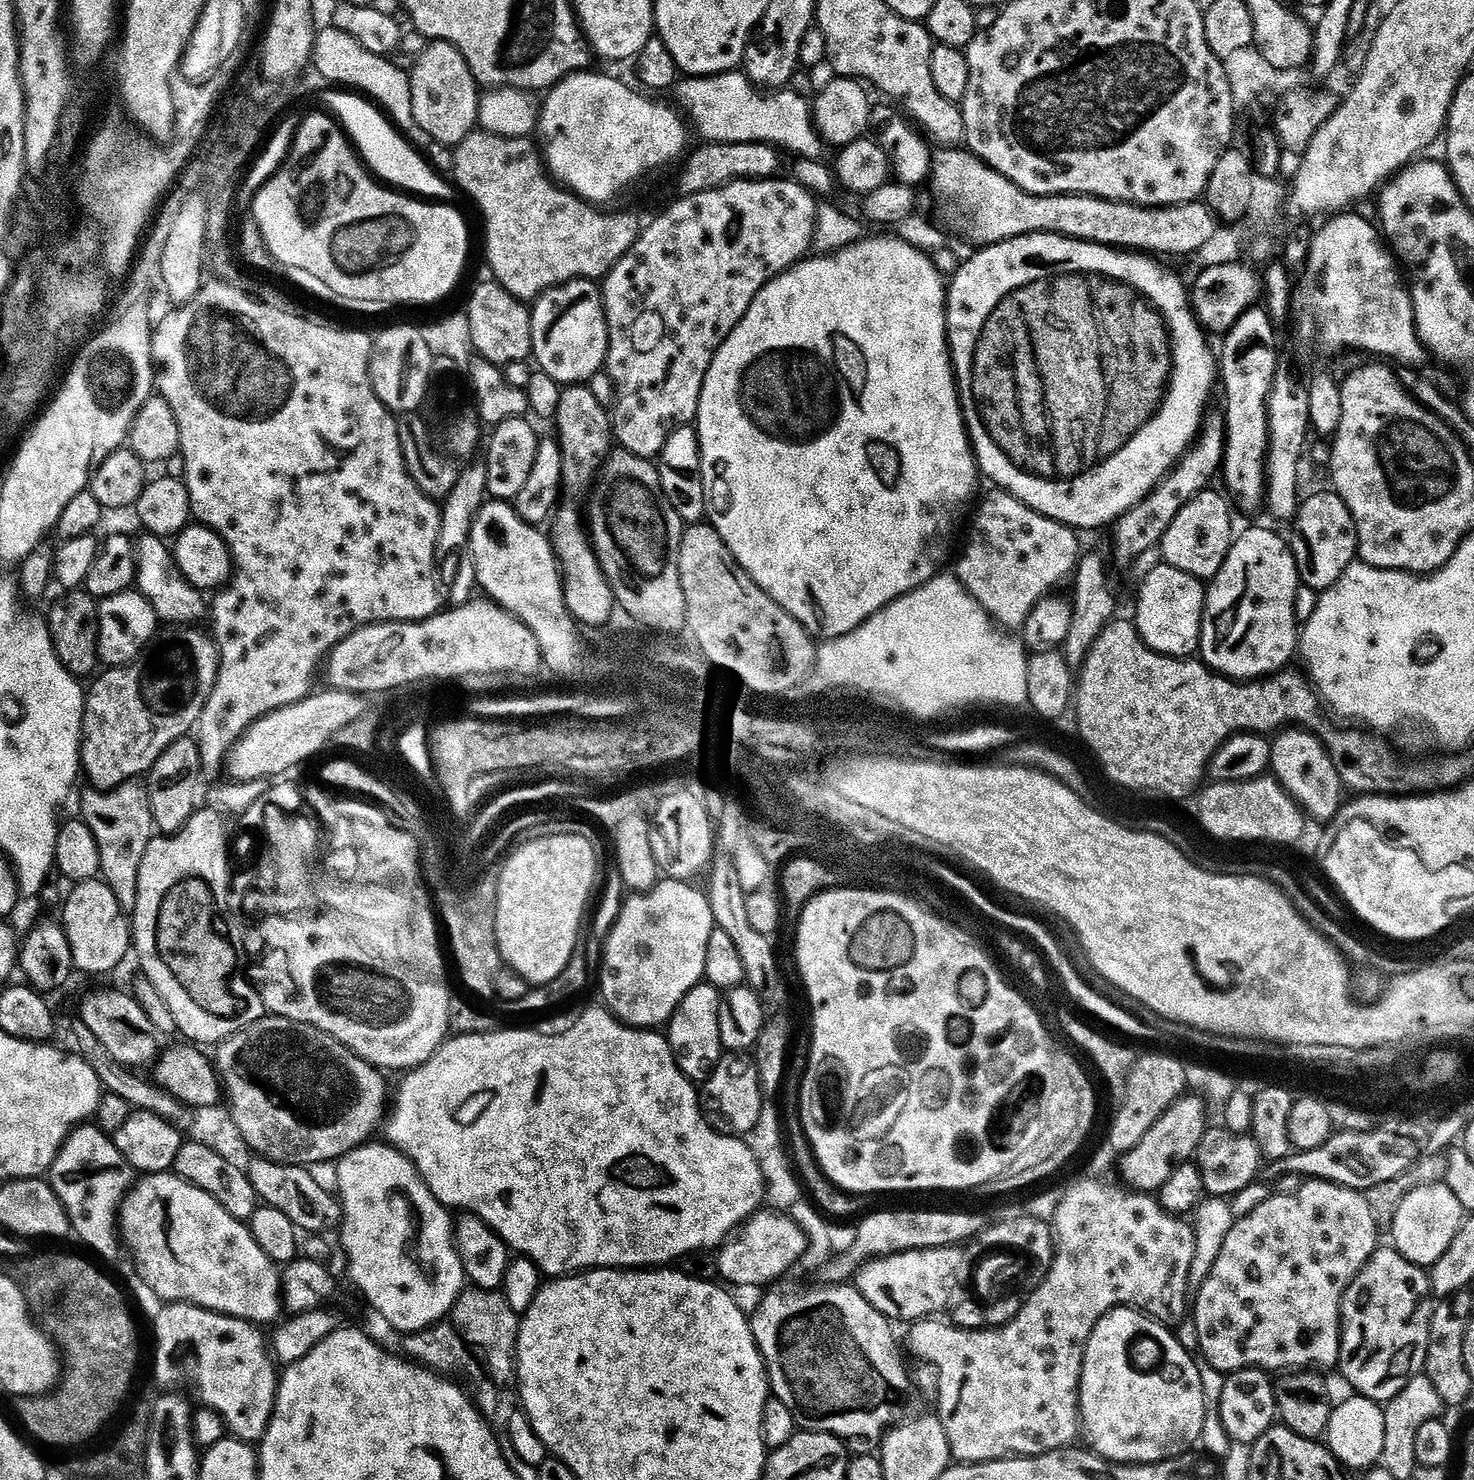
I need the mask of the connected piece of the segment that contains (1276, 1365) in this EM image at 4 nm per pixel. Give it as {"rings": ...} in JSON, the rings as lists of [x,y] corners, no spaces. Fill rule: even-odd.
{"rings":[[[1305,1179],[1297,1192],[1288,1192],[1285,1196],[1272,1196],[1264,1200],[1253,1212],[1233,1223],[1226,1234],[1226,1242],[1222,1242],[1222,1254],[1218,1254],[1218,1262],[1210,1270],[1203,1284],[1199,1285],[1194,1296],[1194,1312],[1196,1308],[1196,1333],[1198,1334],[1198,1352],[1203,1363],[1219,1374],[1237,1372],[1243,1368],[1260,1368],[1269,1374],[1288,1374],[1293,1370],[1325,1370],[1335,1369],[1340,1363],[1340,1303],[1350,1286],[1350,1282],[1364,1269],[1366,1262],[1376,1253],[1380,1240],[1380,1228],[1376,1225],[1376,1212],[1367,1200],[1364,1192],[1355,1192],[1353,1188],[1331,1184],[1325,1180]]]}

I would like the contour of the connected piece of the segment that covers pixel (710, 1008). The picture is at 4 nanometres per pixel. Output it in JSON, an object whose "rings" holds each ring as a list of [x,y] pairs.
{"rings":[[[702,982],[694,986],[682,998],[678,1010],[666,1025],[668,1044],[672,1047],[672,1053],[676,1055],[678,1066],[685,1076],[693,1082],[703,1082],[708,1079],[716,1063],[722,1055],[720,1042],[720,997],[721,989],[713,984]]]}

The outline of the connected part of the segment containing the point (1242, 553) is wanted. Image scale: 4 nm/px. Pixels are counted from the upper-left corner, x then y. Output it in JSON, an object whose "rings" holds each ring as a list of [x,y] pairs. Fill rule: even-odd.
{"rings":[[[1248,528],[1237,535],[1222,570],[1207,585],[1204,625],[1200,631],[1198,656],[1214,672],[1230,680],[1251,682],[1285,671],[1298,652],[1296,599],[1302,593],[1300,571],[1289,541],[1268,528]]]}

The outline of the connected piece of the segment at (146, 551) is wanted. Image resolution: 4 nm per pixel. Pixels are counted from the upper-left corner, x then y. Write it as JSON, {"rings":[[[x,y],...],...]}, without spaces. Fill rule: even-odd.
{"rings":[[[141,535],[141,540],[135,541],[136,554],[136,580],[135,587],[150,602],[150,606],[156,612],[157,621],[168,624],[196,624],[206,616],[206,600],[200,589],[190,583],[182,574],[182,570],[176,564],[176,558],[171,547],[168,548],[163,539],[159,536]]]}

